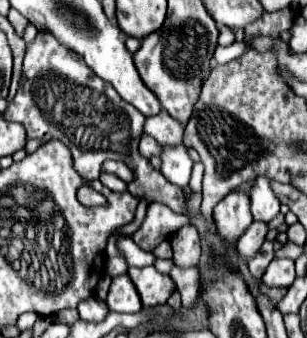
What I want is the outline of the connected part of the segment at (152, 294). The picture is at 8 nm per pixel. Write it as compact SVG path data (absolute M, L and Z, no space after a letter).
M152 265L142 267L142 269L130 267L128 275L140 293L144 307L162 305L176 291L174 281L168 275L162 275L160 271L156 271L156 267L152 267Z

